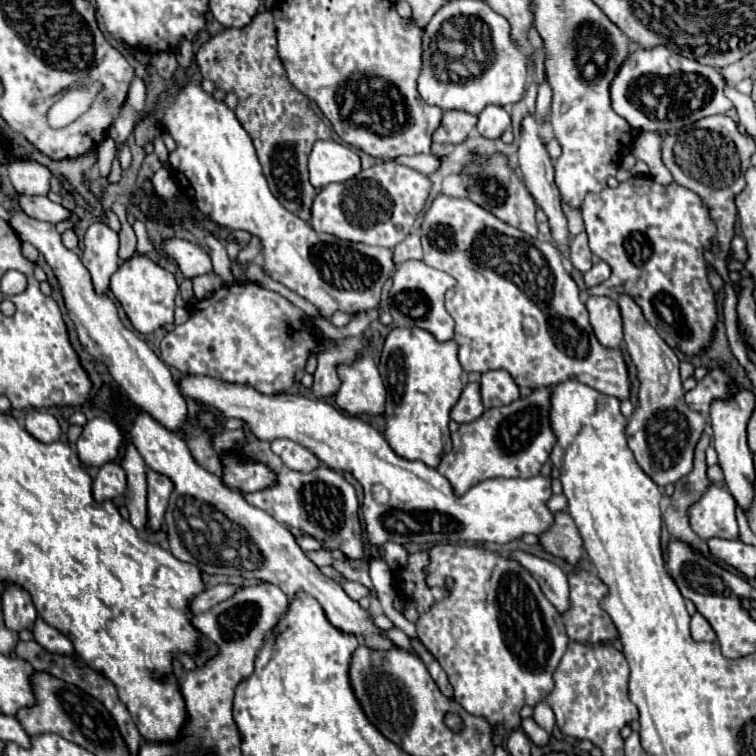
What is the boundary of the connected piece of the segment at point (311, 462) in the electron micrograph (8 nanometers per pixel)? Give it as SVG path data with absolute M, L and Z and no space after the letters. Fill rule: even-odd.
M283 439L273 441L271 449L273 449L273 453L277 453L283 459L283 463L289 469L295 469L295 471L311 471L321 465L321 461L307 447L295 443L295 441L283 441Z

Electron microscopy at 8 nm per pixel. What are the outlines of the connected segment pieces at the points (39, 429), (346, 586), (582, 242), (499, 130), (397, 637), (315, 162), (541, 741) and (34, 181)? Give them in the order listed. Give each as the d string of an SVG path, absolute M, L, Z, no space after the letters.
M31 409L27 415L25 415L25 429L37 439L37 441L43 441L43 443L51 443L51 441L57 441L61 437L61 425L59 425L59 419L47 411L37 411L37 409Z
M345 579L345 581L341 583L341 587L343 587L343 591L345 591L353 601L359 601L359 599L363 599L363 597L373 599L373 591L367 589L365 585L357 583L357 581L349 581L349 579Z
M579 233L577 237L573 237L571 241L571 263L575 269L579 269L581 273L591 269L591 249L587 245L587 233Z
M487 105L483 113L479 113L477 131L487 139L499 139L509 125L511 125L511 117L503 107Z
M391 629L391 631L387 631L387 633L383 633L389 641L393 641L397 647L403 647L403 649L407 649L407 651L413 651L411 649L411 643L409 643L409 637L403 633L403 631L397 631L397 629Z
M333 139L317 141L309 155L309 181L315 189L343 183L361 171L359 155Z
M532 718L522 719L521 729L539 747L546 746L550 742L549 733L539 727Z
M15 161L9 165L9 179L17 193L47 195L51 171L37 161Z

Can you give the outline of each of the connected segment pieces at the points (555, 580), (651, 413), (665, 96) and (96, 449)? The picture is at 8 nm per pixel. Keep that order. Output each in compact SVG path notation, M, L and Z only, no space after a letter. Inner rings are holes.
M513 551L513 553L509 553L509 557L519 561L539 581L541 591L545 593L545 597L555 605L555 609L561 615L571 609L569 583L567 583L565 573L557 565L553 565L551 561L539 559L535 555L523 553L523 551Z
M619 295L617 303L623 317L627 351L633 365L637 367L637 379L639 379L639 401L625 427L627 443L629 449L635 453L635 461L639 463L643 473L649 475L659 489L665 489L665 485L675 483L691 473L695 447L709 423L701 413L689 409L683 399L679 359L675 351L645 321L641 309L635 305L631 297Z
M659 45L653 49L639 49L623 61L615 79L611 81L611 105L637 131L677 131L707 115L725 113L731 101L723 93L723 75L709 65L671 53Z
M95 417L85 425L83 435L77 439L77 453L85 467L101 467L119 455L121 445L123 433L119 425L113 419Z

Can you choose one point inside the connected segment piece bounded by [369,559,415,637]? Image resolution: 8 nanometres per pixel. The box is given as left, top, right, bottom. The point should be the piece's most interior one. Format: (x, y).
(381, 576)

